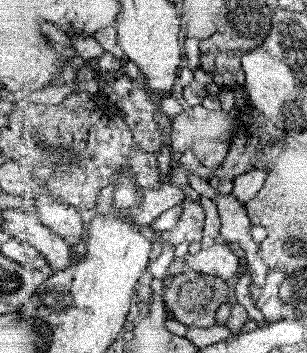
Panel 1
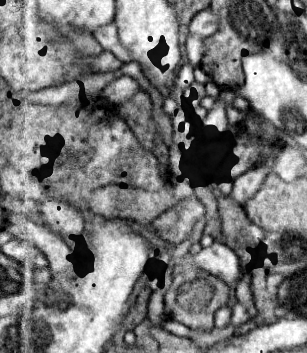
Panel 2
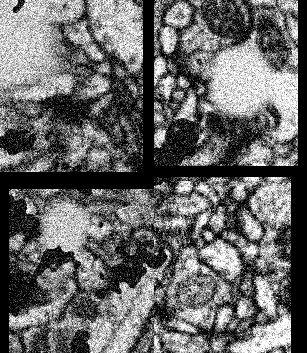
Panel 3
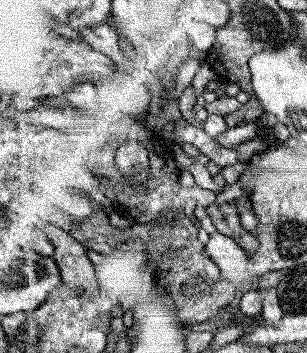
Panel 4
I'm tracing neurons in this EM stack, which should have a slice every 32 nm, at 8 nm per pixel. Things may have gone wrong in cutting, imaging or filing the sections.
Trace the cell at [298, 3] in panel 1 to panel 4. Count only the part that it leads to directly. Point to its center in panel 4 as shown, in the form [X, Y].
[293, 3]

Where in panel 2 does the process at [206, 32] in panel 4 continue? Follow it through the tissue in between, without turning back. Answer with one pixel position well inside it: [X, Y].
[194, 52]

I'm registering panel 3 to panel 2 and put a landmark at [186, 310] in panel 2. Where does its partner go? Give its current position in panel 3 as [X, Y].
[188, 306]

